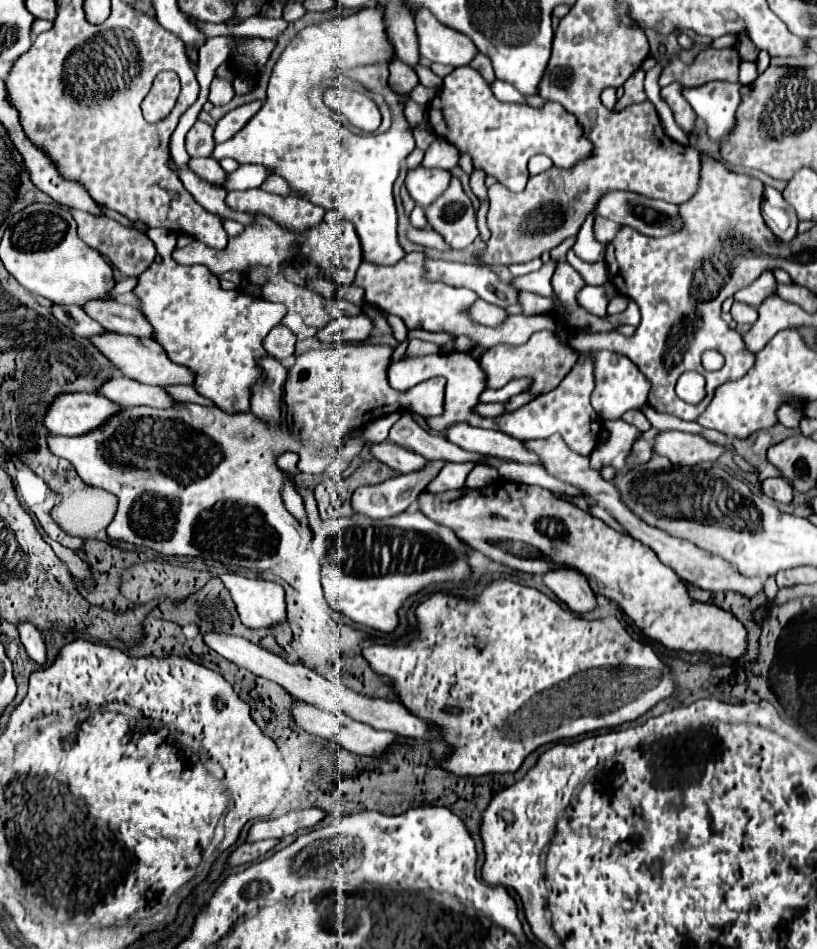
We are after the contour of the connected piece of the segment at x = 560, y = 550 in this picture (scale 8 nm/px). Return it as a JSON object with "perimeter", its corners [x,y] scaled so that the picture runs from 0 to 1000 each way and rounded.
{"perimeter":[[[610,503],[597,513],[588,513],[588,515],[565,513],[565,515],[553,515],[543,519],[517,517],[512,522],[512,538],[517,538],[531,551],[539,551],[553,557],[558,566],[565,572],[570,572],[575,579],[588,581],[590,585],[624,600],[644,602],[644,604],[666,604],[673,597],[688,597],[688,595],[710,600],[717,606],[727,625],[734,625],[747,633],[756,635],[761,644],[769,650],[774,650],[774,654],[793,671],[808,675],[818,684],[835,684],[842,688],[867,686],[867,688],[886,690],[891,694],[903,694],[913,686],[913,663],[903,652],[898,652],[896,646],[889,646],[886,642],[879,642],[876,638],[869,638],[869,635],[847,633],[842,629],[840,619],[830,610],[830,606],[825,606],[825,602],[815,597],[810,591],[805,591],[800,581],[796,581],[788,572],[744,555],[739,549],[720,543],[705,532],[678,524],[678,519],[671,515],[641,511],[641,509],[627,509],[627,507],[619,507],[617,503]]]}

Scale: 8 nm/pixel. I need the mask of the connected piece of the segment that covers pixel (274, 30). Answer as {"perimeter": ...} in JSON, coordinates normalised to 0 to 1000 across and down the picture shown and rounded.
{"perimeter":[[[311,16],[311,18],[304,18],[299,20],[296,24],[291,26],[262,26],[262,24],[247,24],[247,22],[240,22],[240,28],[242,33],[257,41],[257,39],[264,39],[264,37],[304,37],[304,39],[326,39],[326,41],[335,41],[340,39],[350,28],[350,20],[343,18],[343,20],[335,20],[335,18],[323,18],[323,16]]]}

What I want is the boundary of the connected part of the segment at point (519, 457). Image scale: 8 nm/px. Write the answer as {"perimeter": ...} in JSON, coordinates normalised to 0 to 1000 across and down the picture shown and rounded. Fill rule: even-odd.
{"perimeter":[[[556,446],[543,454],[546,465],[561,469],[568,475],[588,477],[588,479],[605,479],[605,482],[619,482],[632,488],[659,488],[659,482],[644,471],[639,471],[639,465],[614,456],[614,454],[600,454],[578,450],[573,446]]]}

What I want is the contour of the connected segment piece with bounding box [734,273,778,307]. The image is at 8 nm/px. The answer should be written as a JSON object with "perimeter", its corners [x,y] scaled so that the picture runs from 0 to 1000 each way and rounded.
{"perimeter":[[[933,288],[930,294],[925,294],[918,302],[906,305],[898,315],[920,323],[930,323],[930,319],[935,319],[935,315],[940,315],[942,311],[950,311],[950,294],[945,288]]]}

